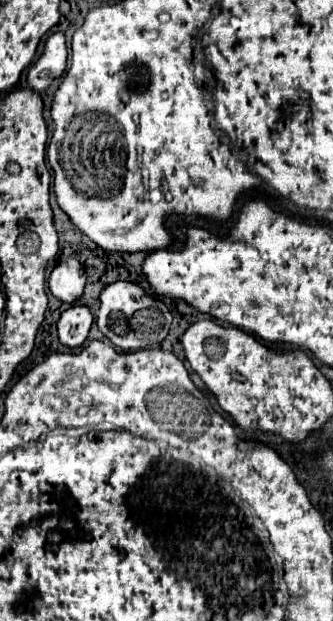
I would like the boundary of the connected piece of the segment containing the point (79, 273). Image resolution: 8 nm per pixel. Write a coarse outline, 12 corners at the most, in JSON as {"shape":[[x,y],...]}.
{"shape":[[76,258],[58,262],[48,278],[58,300],[82,296],[86,272]]}

